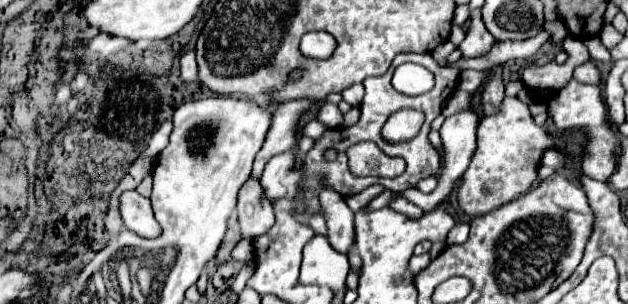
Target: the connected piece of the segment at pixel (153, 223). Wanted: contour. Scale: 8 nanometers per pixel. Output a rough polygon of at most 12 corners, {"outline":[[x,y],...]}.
{"outline":[[121,194],[121,216],[143,238],[161,236],[149,198]]}

